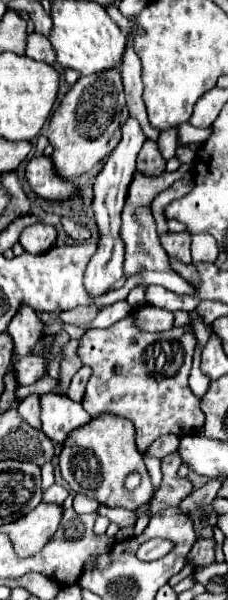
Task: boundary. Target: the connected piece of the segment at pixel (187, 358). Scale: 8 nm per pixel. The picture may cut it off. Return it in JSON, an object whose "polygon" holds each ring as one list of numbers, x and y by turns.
{"polygon":[[131,316,105,330,89,328,77,346,81,362,93,370,81,402,83,408,93,418,111,412,131,420,135,424,139,452,145,452,145,448,163,434,201,434,205,418,199,408,199,398,187,384,193,350,195,336,189,328,149,334,137,330]]}

